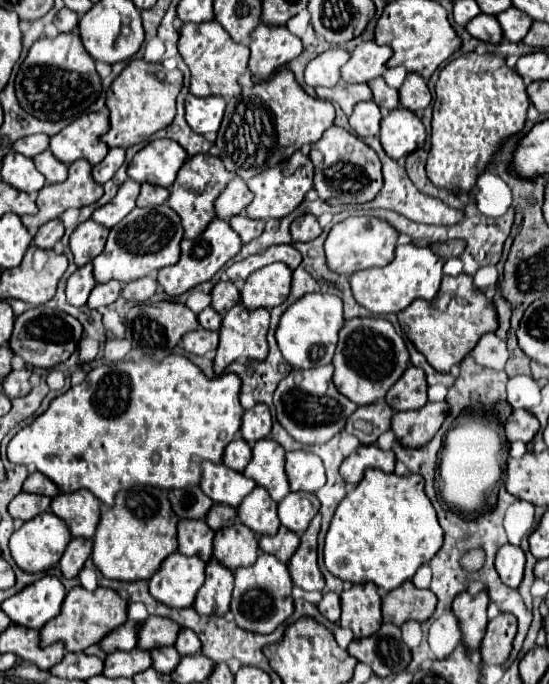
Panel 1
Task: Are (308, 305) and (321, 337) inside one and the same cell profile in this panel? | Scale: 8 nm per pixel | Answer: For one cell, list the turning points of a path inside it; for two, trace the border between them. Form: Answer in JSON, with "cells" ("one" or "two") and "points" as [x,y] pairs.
{"cells":"one","points":[[315,318]]}

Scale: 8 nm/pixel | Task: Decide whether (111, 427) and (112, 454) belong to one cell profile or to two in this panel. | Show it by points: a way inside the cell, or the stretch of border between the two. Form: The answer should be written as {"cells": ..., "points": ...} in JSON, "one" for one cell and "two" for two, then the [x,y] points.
{"cells":"one","points":[[111,441]]}

